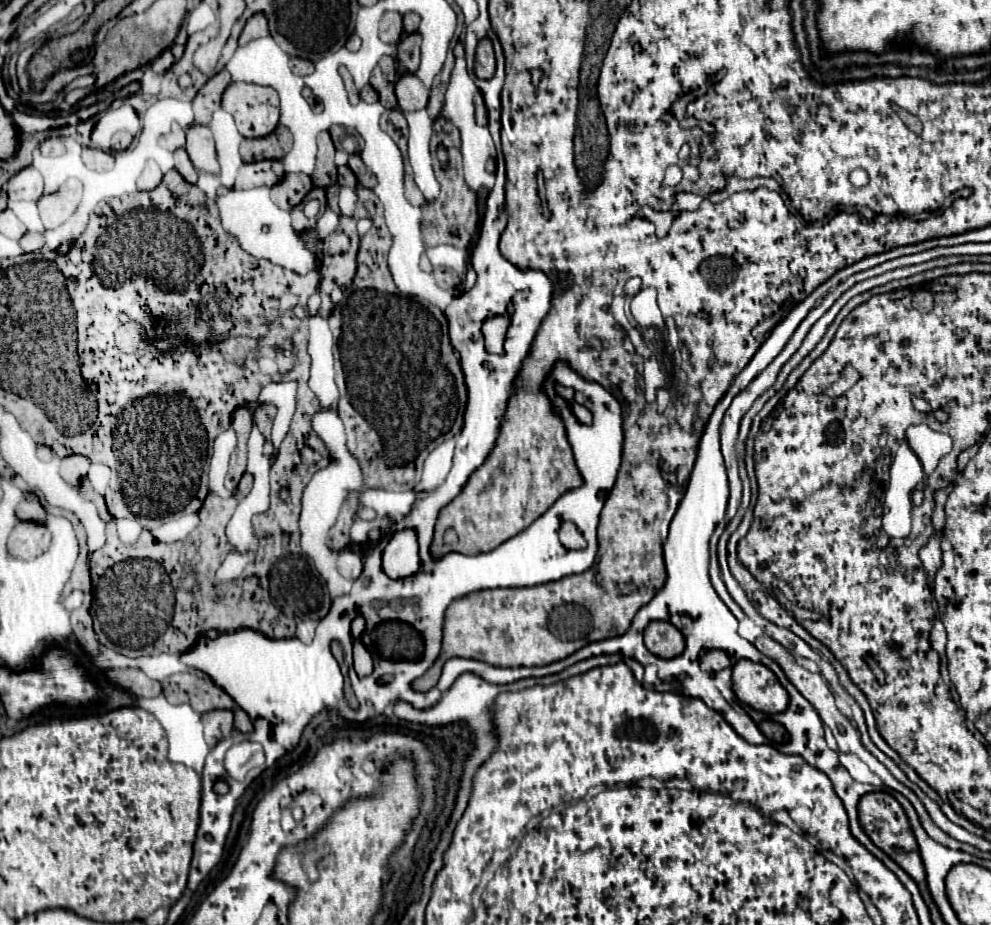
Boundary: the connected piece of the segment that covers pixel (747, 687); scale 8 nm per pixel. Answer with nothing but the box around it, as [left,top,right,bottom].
[733,660,789,714]

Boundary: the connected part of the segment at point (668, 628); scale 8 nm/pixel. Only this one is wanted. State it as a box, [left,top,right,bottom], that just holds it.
[645,622,685,658]

